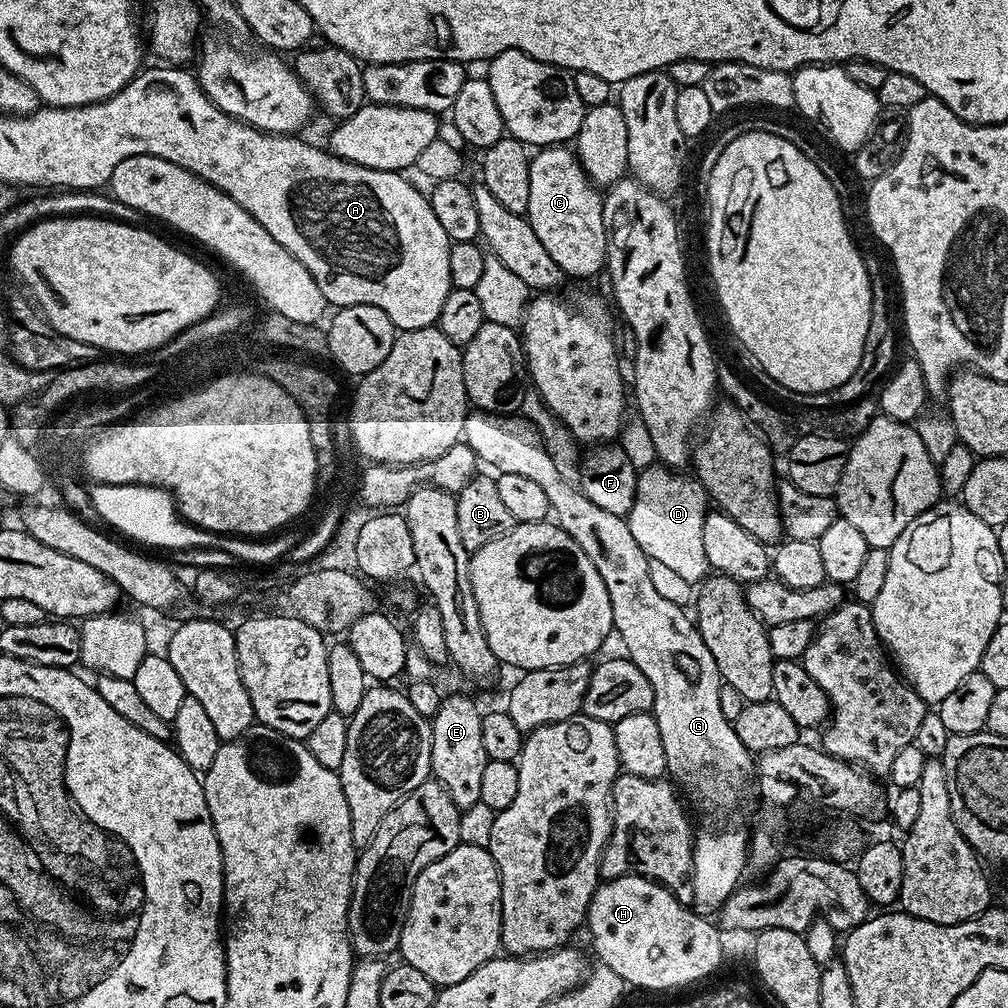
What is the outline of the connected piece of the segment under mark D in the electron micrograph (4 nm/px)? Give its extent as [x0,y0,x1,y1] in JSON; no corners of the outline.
[626,466,710,586]

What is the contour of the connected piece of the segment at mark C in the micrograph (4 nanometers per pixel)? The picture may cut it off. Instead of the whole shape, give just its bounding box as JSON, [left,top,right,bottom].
[526,146,610,277]

